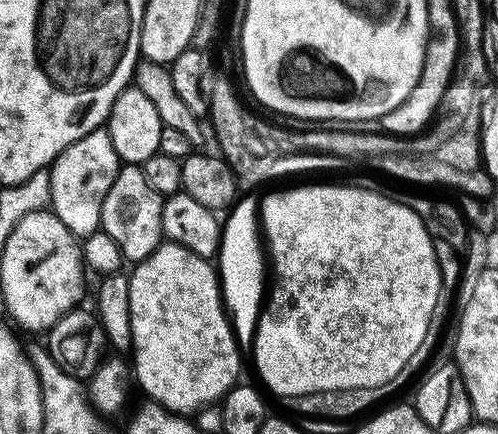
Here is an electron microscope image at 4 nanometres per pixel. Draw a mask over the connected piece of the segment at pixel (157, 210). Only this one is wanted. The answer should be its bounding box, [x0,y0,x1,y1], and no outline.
[101,164,163,263]

